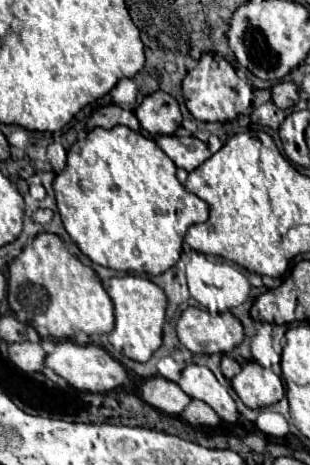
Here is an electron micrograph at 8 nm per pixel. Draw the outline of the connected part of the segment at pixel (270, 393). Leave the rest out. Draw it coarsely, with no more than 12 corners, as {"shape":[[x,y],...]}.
{"shape":[[247,362],[231,380],[241,402],[265,408],[285,396],[281,378]]}

